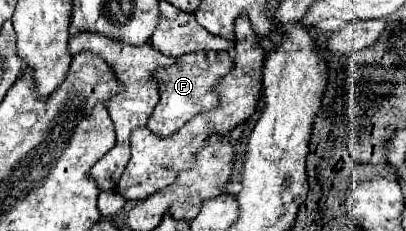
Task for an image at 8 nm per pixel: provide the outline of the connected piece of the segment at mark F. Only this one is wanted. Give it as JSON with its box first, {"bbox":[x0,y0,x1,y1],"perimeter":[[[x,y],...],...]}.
{"bbox":[148,52,232,136],"perimeter":[[[192,52],[182,54],[174,58],[172,66],[162,66],[158,72],[154,72],[154,78],[158,80],[158,94],[160,100],[148,118],[148,128],[158,136],[168,136],[182,128],[190,118],[194,118],[200,112],[206,112],[210,108],[218,106],[218,98],[214,94],[214,84],[230,70],[232,58],[228,52]]]}

